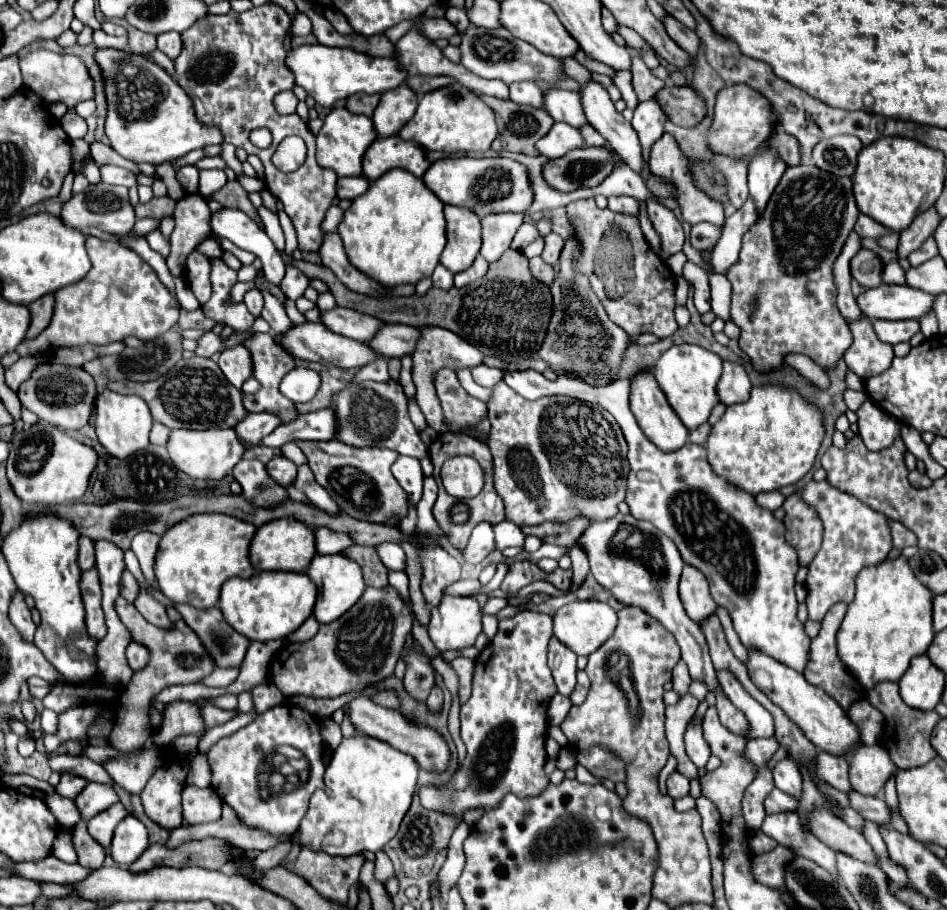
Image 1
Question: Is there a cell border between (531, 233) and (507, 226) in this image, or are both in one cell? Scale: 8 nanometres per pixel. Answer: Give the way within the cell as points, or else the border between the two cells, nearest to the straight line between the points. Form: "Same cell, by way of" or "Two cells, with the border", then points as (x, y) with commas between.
Two cells, with the border (510, 249), (511, 242), (513, 241), (513, 238), (515, 237), (517, 230), (524, 224), (524, 221), (526, 219)

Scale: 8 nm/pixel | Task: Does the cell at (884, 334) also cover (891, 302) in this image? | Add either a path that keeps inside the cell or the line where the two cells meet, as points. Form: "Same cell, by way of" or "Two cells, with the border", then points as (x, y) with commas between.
Two cells, with the border (870, 319), (883, 319), (894, 321), (919, 321)

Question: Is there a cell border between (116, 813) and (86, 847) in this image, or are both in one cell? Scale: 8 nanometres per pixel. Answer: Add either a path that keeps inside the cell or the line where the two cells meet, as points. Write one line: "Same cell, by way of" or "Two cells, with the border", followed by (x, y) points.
Two cells, with the border (86, 821), (89, 834), (105, 849)

